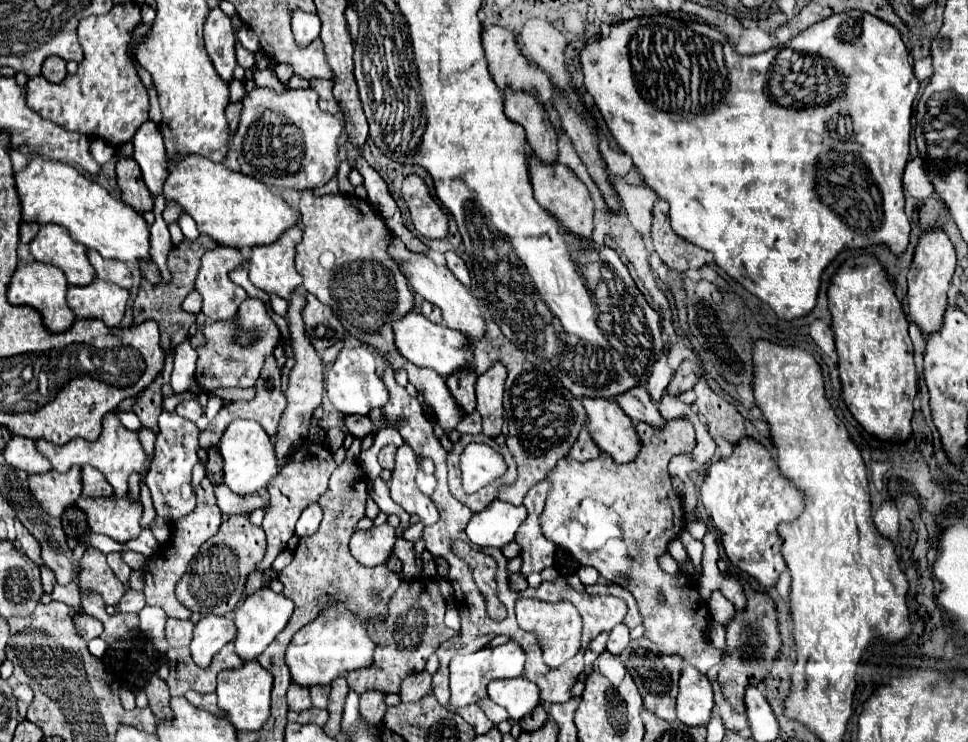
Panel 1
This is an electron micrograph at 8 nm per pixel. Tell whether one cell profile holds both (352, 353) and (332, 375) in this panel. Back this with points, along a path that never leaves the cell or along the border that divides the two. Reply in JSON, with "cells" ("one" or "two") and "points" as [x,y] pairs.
{"cells":"one","points":[[344,357],[339,380],[332,376]]}

